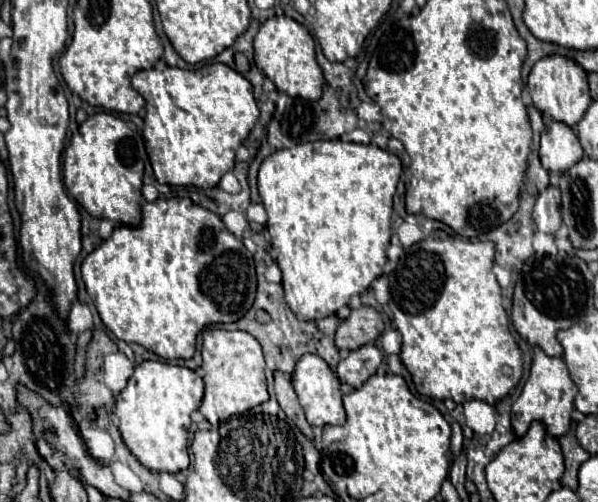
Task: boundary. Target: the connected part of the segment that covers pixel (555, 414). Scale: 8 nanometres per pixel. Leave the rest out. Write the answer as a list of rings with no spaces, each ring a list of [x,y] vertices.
[[[541,347],[533,349],[533,365],[529,379],[523,385],[523,391],[519,399],[511,407],[511,425],[517,437],[523,437],[533,421],[539,421],[545,425],[545,431],[559,439],[565,433],[569,433],[571,425],[571,413],[573,413],[573,399],[577,395],[577,387],[569,377],[567,365],[561,357],[549,357],[543,353]]]

